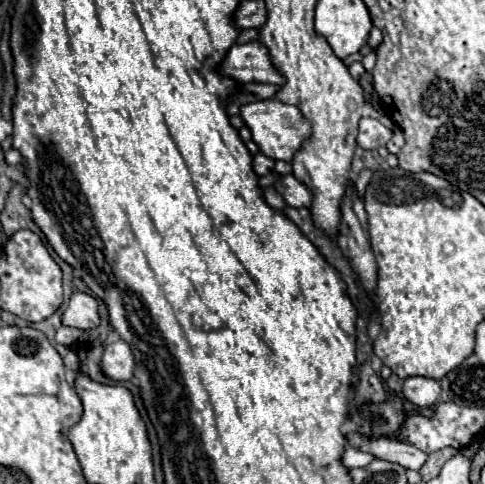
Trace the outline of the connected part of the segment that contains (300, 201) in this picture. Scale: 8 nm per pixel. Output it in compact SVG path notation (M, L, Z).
M291 174L279 176L277 182L275 182L275 188L283 196L287 206L293 206L293 208L303 208L305 206L307 208L311 204L311 190Z

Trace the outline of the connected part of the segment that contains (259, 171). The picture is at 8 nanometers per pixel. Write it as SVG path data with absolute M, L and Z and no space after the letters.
M255 154L253 156L253 172L257 176L267 176L273 172L273 166L275 166L275 160L263 156L263 154Z

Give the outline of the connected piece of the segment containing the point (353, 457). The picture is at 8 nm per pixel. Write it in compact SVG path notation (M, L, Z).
M345 448L345 452L343 452L343 456L341 456L341 462L343 462L343 466L345 468L359 468L359 466L367 466L369 462L373 460L373 456L371 454L367 454L367 452L361 452L361 450L357 450L357 448Z

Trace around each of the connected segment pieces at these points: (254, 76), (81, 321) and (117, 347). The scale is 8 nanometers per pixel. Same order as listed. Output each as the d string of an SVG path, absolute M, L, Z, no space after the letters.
M259 42L233 44L219 64L219 72L235 82L263 82L263 84L283 84L283 76L275 70L269 60L267 48Z
M75 292L63 314L63 324L79 330L91 330L99 326L99 304L85 292Z
M117 340L113 344L107 344L101 366L109 378L119 380L119 382L127 382L133 378L135 356L131 354L131 348L127 346L127 342Z

